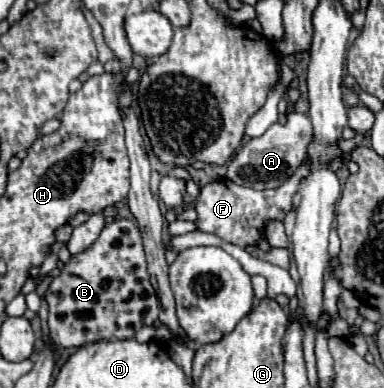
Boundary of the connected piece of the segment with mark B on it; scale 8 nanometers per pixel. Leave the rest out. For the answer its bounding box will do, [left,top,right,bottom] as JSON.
[47,218,159,348]

